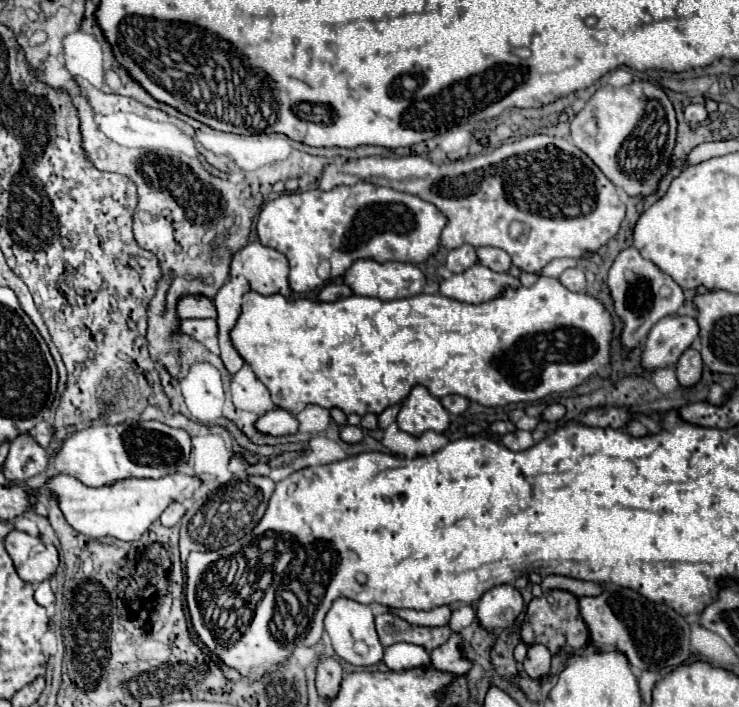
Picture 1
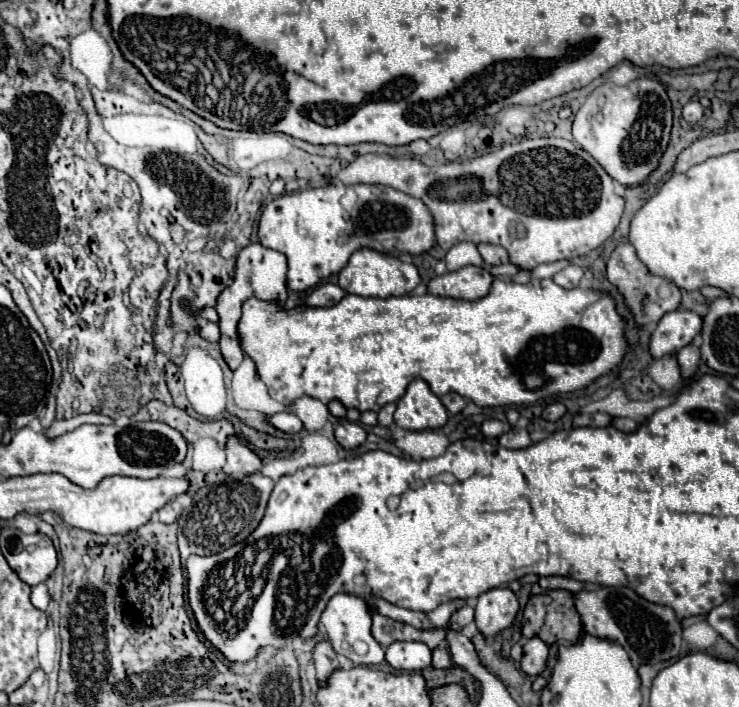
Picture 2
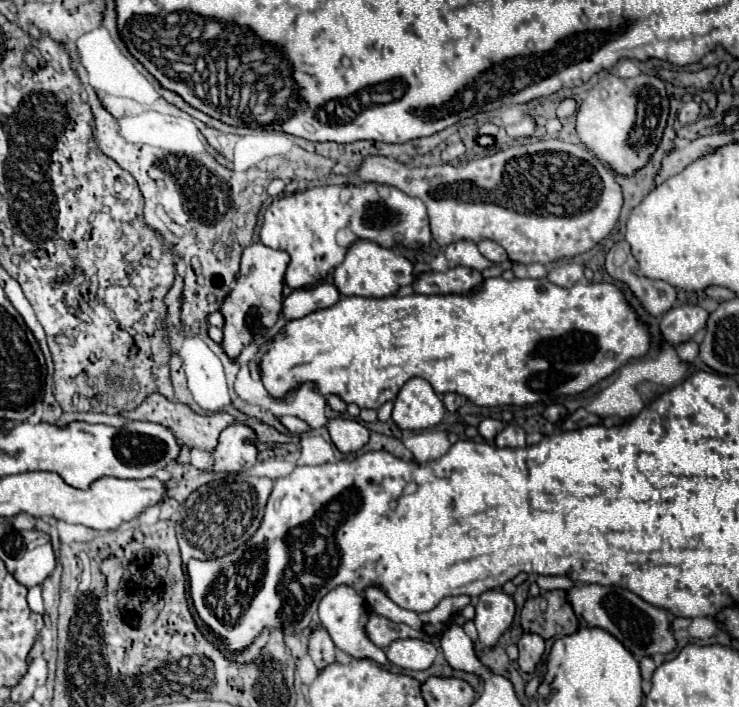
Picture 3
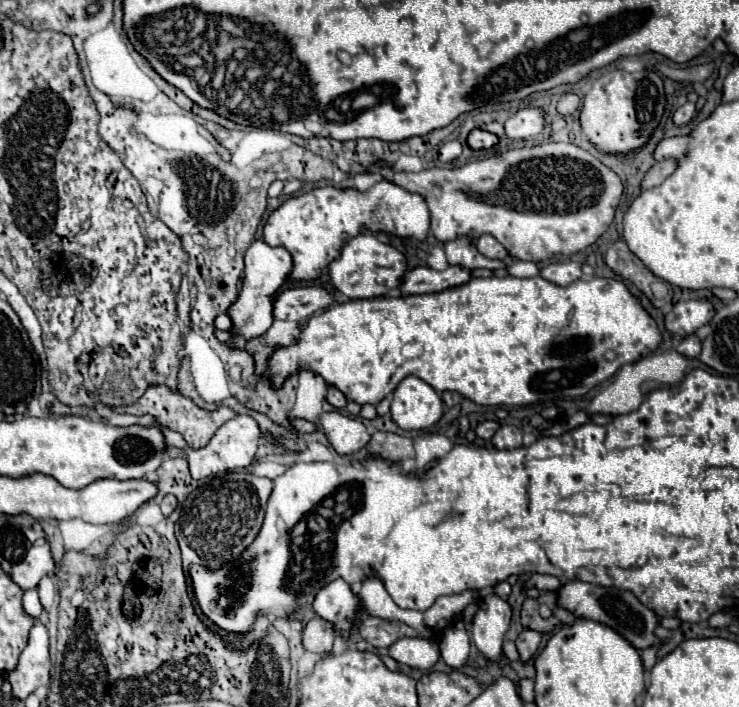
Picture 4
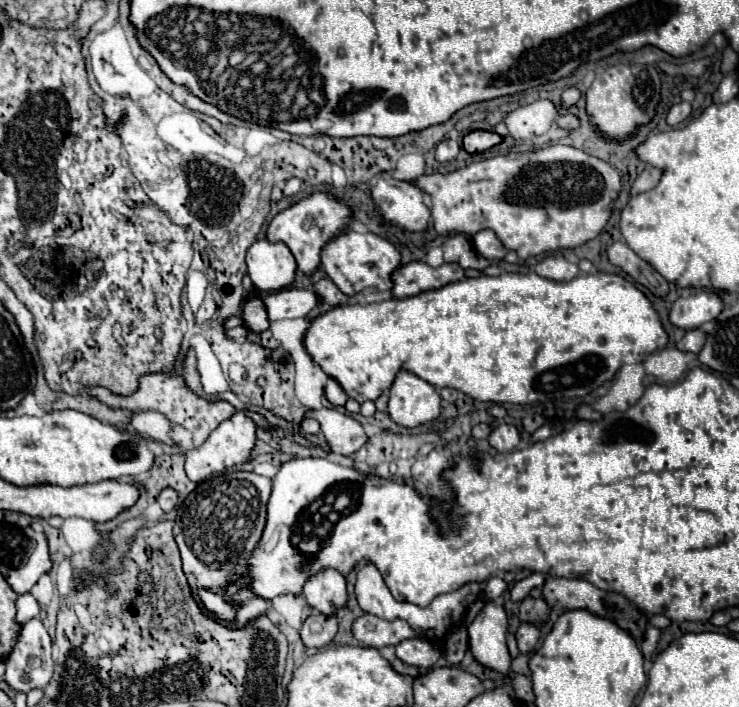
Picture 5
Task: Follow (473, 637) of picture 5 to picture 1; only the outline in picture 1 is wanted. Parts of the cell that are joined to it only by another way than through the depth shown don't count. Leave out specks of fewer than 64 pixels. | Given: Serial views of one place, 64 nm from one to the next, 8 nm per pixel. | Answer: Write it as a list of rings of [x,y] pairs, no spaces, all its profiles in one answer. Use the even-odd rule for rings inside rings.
[[[500,584],[496,588],[490,588],[478,602],[476,614],[480,618],[480,624],[488,630],[492,628],[508,628],[514,624],[514,620],[522,614],[524,600],[516,586],[512,584]]]

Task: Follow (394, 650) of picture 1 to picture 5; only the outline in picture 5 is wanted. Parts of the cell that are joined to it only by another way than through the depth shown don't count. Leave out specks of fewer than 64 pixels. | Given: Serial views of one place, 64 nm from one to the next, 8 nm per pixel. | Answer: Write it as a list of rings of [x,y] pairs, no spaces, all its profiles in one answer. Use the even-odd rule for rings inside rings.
[[[410,638],[396,646],[396,656],[408,666],[430,668],[440,660],[442,654],[440,654],[440,648],[434,648],[430,642],[422,638]]]

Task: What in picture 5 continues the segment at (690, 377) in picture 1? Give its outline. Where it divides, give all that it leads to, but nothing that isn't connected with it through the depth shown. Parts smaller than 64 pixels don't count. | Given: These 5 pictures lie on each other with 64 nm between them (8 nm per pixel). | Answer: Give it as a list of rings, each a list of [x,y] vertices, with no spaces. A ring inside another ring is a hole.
[[[688,330],[686,336],[678,342],[678,348],[682,352],[694,352],[694,354],[698,354],[700,348],[704,346],[704,340],[706,340],[706,336],[700,330]]]

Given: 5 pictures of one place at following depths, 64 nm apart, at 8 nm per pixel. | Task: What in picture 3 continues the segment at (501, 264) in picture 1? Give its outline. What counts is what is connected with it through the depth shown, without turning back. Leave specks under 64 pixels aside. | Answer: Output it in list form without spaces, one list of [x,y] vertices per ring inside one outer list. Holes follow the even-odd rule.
[[[482,240],[482,242],[478,242],[478,250],[480,250],[480,254],[482,254],[484,258],[488,258],[488,260],[494,262],[494,264],[508,260],[504,248],[502,248],[500,244],[492,242],[492,240]]]

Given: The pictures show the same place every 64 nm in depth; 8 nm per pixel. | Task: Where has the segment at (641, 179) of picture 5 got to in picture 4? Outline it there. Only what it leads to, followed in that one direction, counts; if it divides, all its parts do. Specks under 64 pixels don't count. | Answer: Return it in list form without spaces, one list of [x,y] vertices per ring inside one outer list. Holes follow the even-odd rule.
[[[674,158],[656,162],[656,164],[650,168],[650,172],[644,176],[642,188],[654,188],[654,186],[660,186],[674,170],[676,170],[676,160],[674,160]]]

